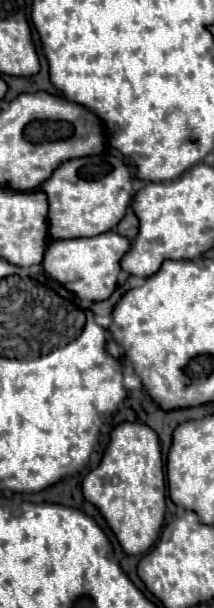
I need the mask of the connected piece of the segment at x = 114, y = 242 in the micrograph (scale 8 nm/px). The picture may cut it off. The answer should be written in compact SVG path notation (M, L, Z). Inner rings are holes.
M107 231L97 237L81 239L59 239L51 241L45 251L45 273L73 291L79 299L85 301L103 301L109 299L117 287L117 277L121 273L121 259L129 251L131 241L121 237L117 231Z

